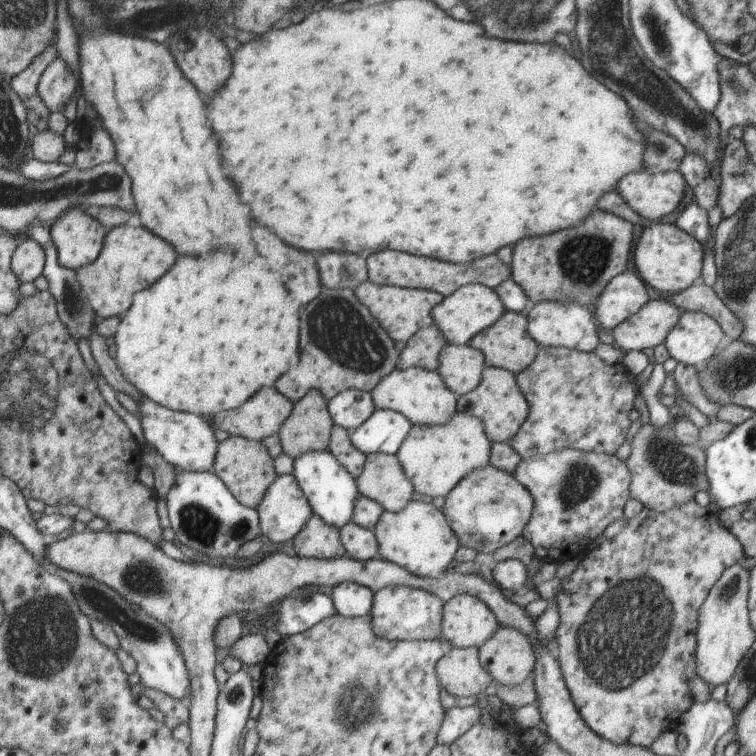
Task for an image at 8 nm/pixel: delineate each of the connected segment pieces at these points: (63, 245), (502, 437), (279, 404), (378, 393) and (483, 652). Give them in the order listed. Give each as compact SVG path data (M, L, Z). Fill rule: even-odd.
M77 206L65 211L51 226L53 240L58 248L58 262L65 268L76 271L78 268L95 263L104 248L109 230L94 216L87 212L87 208Z
M499 367L484 368L480 376L480 383L469 391L469 396L458 396L457 412L465 413L484 423L484 432L488 440L493 443L509 442L509 438L514 438L515 432L519 432L521 422L527 416L527 402L525 396L520 391L516 378L513 378L508 370Z
M275 387L260 388L255 395L239 408L220 412L215 418L210 419L215 428L227 431L230 435L237 435L248 439L261 441L271 434L277 434L281 423L291 414L291 402L281 395Z
M421 367L397 369L384 376L369 392L375 409L391 409L401 413L413 425L440 425L453 418L455 412L455 394L444 381L440 373Z
M501 625L479 648L479 661L499 685L515 687L533 668L531 641L520 630Z

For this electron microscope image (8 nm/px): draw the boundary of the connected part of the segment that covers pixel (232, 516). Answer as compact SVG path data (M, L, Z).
M179 470L166 504L176 543L181 542L213 560L233 556L245 541L262 534L258 509L241 504L214 471Z

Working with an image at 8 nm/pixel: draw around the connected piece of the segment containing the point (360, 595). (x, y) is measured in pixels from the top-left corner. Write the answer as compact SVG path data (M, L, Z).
M341 583L333 587L332 597L339 615L360 617L371 611L375 593L365 585Z

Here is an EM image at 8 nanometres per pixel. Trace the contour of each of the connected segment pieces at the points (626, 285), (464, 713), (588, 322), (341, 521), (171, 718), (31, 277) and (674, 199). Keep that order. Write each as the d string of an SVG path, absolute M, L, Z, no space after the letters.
M626 270L605 285L593 305L593 316L596 316L601 328L611 331L629 316L635 315L647 300L643 282L637 278L637 274Z
M477 705L450 708L437 731L437 744L449 746L459 738L459 735L467 732L475 723L479 723L479 716L481 716L481 709Z
M541 301L529 304L526 316L528 332L542 347L563 347L589 353L589 350L597 348L599 344L597 328L587 306L583 308L583 306L577 306L575 302Z
M328 449L304 452L303 455L293 459L292 466L291 474L297 480L300 491L311 506L313 513L318 514L321 520L336 527L343 527L351 522L355 500L359 496L357 480L339 463Z
M144 688L143 693L155 704L154 711L160 719L173 731L181 724L181 720L190 720L189 708L183 699L157 689Z
M25 239L15 251L12 258L12 269L21 282L35 282L47 263L45 249L36 240Z
M646 170L629 173L617 183L615 192L641 217L647 220L659 220L667 214L671 214L677 204L683 198L683 190L686 190L686 182L679 171L650 173Z

